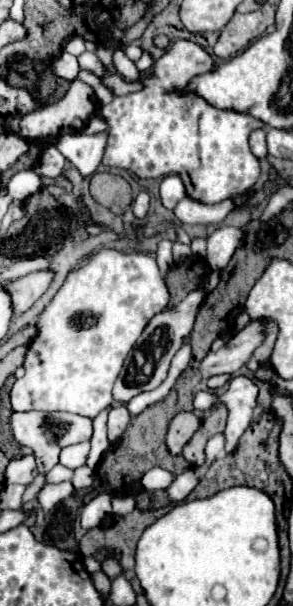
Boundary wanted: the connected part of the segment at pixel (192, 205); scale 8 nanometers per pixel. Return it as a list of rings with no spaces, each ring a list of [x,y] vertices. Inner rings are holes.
[[[185,197],[177,203],[177,209],[175,209],[175,217],[181,221],[181,223],[189,223],[189,225],[207,225],[207,223],[213,223],[213,225],[219,225],[223,223],[223,219],[235,209],[235,201],[233,197],[217,203],[217,205],[205,205],[205,203],[197,203],[193,201],[191,197]]]

